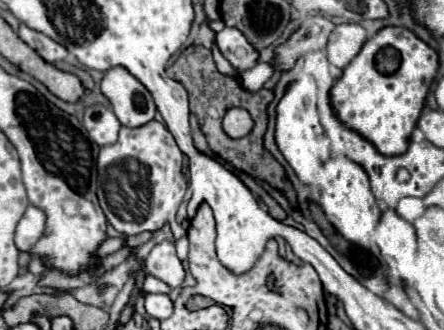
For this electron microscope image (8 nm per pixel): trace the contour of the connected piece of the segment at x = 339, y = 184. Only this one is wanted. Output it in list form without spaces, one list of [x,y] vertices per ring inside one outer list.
[[[345,156],[331,158],[323,164],[323,170],[319,176],[319,190],[321,190],[319,204],[327,220],[335,226],[335,230],[353,244],[365,242],[381,218],[381,208],[377,206],[375,196],[371,194],[367,172]]]

